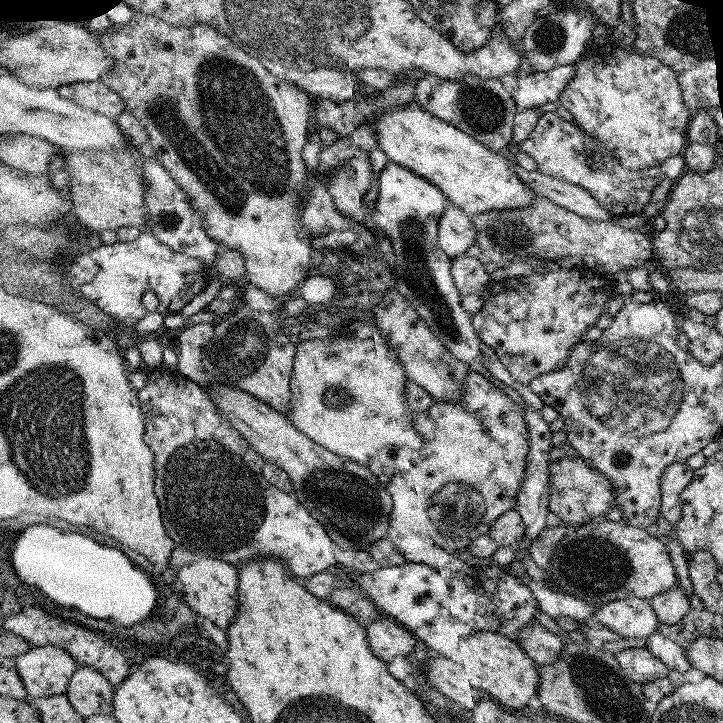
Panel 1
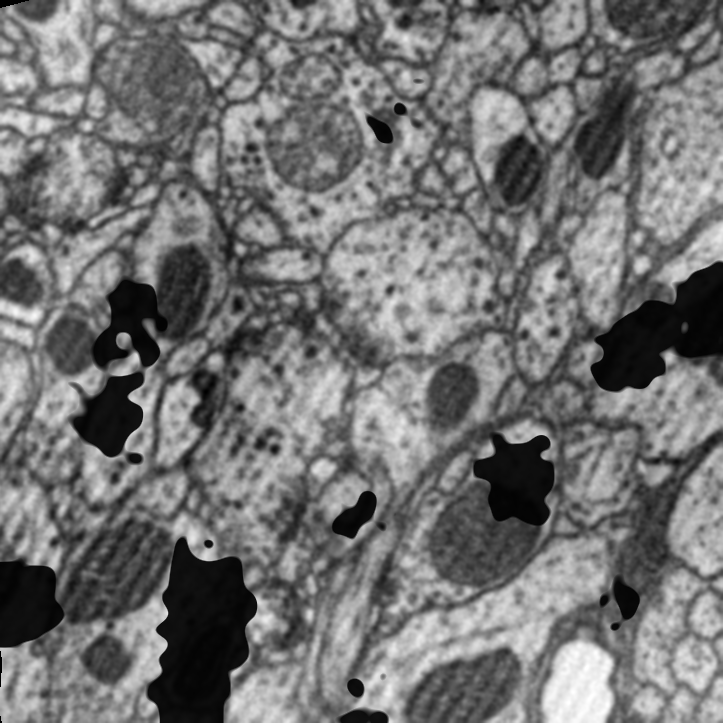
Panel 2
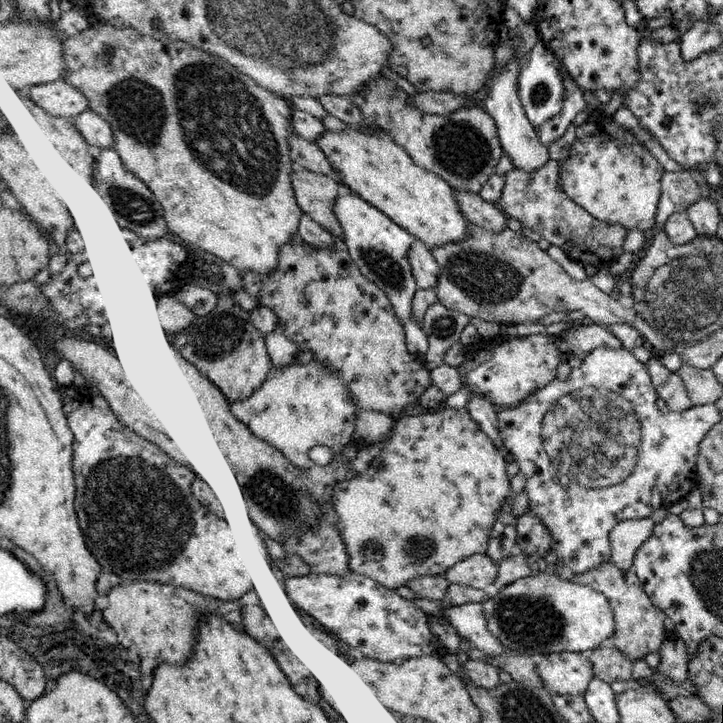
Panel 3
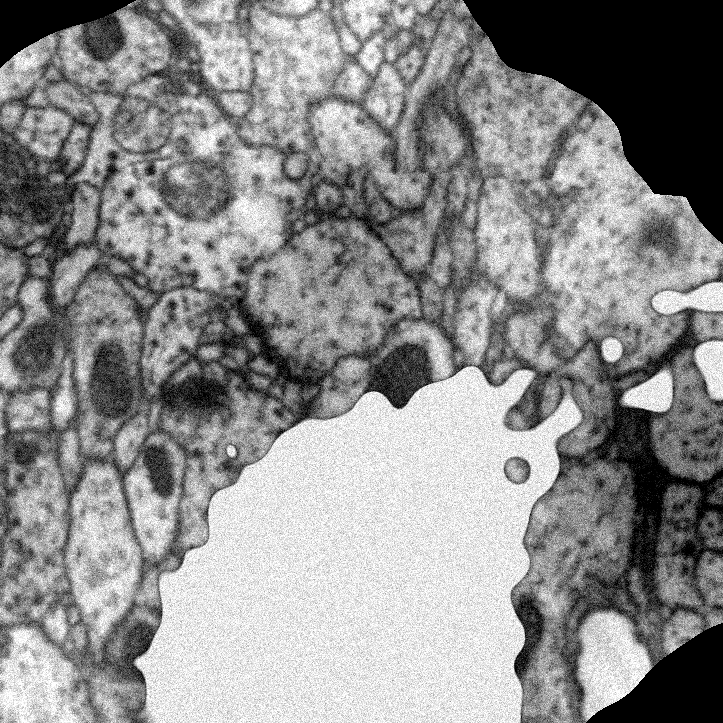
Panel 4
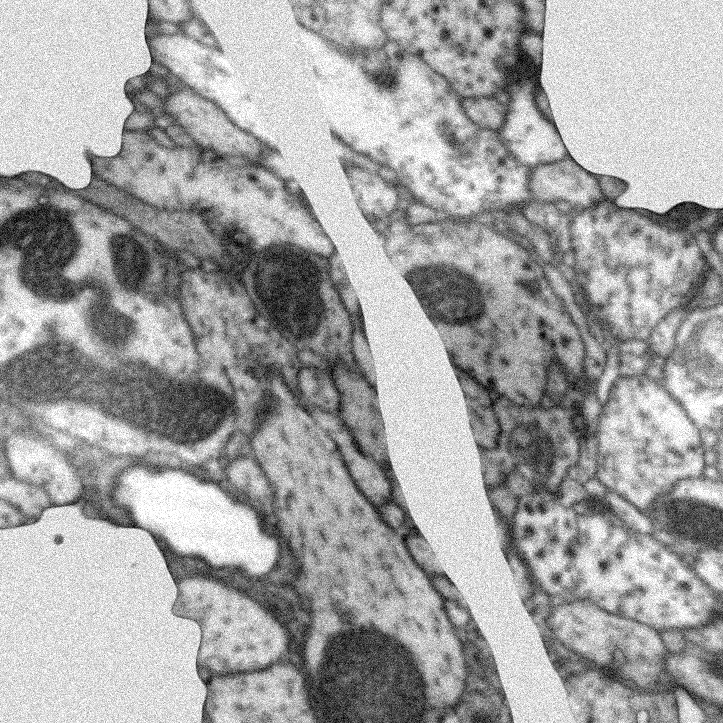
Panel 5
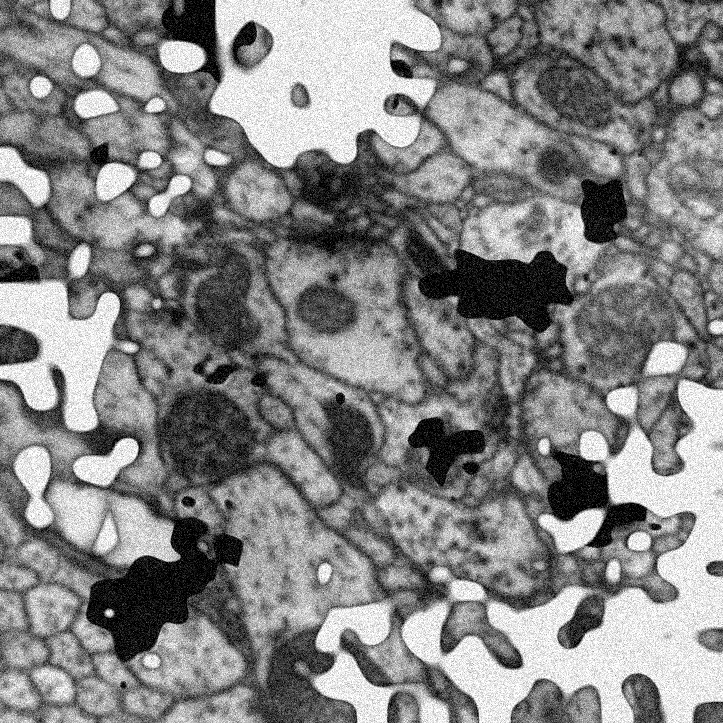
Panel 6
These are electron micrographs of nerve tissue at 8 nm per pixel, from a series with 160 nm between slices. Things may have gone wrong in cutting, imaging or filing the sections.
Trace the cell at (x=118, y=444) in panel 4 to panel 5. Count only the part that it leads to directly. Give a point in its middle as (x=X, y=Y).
(x=565, y=181)

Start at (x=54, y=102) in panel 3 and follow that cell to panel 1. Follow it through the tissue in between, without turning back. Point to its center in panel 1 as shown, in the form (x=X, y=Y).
(x=97, y=97)

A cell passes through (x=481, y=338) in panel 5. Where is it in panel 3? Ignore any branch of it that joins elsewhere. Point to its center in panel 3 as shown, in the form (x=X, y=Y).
(x=298, y=408)

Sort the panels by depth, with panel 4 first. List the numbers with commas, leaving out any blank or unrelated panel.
4, 2, 3, 1, 6, 5

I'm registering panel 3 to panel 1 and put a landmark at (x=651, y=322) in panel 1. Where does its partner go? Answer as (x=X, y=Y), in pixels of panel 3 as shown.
(x=623, y=375)

